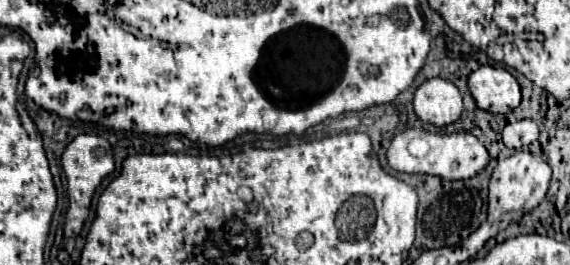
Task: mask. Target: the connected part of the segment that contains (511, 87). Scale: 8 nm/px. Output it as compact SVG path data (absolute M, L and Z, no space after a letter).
M483 65L469 75L469 91L479 109L489 113L511 113L521 103L517 79L503 67Z

